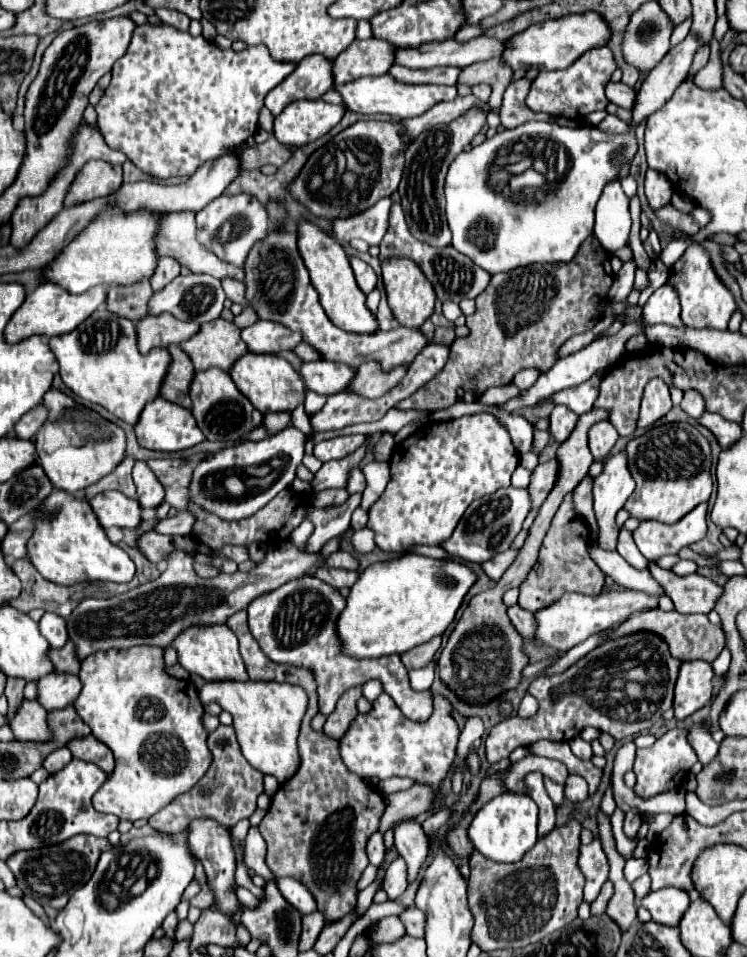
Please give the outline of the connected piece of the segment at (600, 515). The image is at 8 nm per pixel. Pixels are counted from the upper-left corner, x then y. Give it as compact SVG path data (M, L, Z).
M625 452L609 456L605 460L603 474L597 476L595 484L593 484L595 516L597 516L597 524L599 524L597 544L603 550L617 548L617 536L619 536L621 528L617 526L615 516L625 506L625 502L633 494L633 490L635 490L635 484L627 470Z

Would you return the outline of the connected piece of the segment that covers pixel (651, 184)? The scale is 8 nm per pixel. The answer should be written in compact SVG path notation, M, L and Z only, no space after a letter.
M647 170L647 178L645 178L645 194L649 198L649 204L653 210L663 208L665 204L669 204L671 196L673 196L673 184L659 174L657 170Z

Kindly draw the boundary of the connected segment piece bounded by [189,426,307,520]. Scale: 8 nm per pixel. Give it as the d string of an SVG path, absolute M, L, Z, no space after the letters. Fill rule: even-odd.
M291 426L281 430L273 438L261 442L243 442L215 452L213 456L195 466L193 480L189 486L191 500L225 520L241 520L253 516L277 492L291 486L295 478L295 468L301 464L303 458L305 440L307 436ZM231 478L237 478L237 484L241 484L241 488L235 486L235 490L229 490L227 480Z

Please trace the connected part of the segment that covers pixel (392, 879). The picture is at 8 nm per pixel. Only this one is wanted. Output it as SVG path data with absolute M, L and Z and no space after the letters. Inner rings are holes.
M397 858L389 866L383 888L385 888L387 896L389 896L389 900L395 900L395 898L399 898L405 892L405 888L407 888L407 870L405 870L403 858Z

